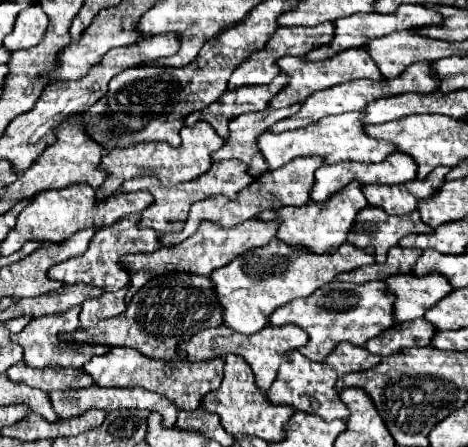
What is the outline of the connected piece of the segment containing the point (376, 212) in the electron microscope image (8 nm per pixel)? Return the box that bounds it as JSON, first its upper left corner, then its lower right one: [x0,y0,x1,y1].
[348,207,432,263]

